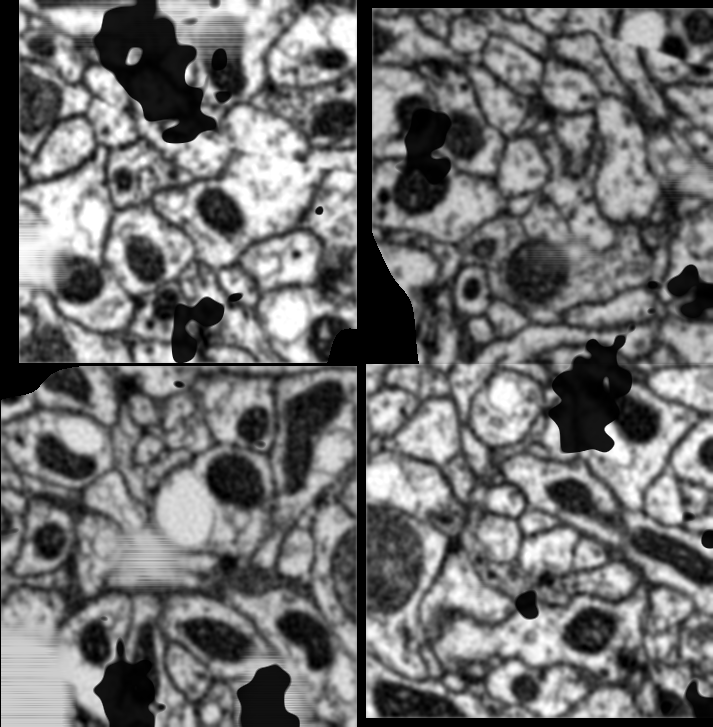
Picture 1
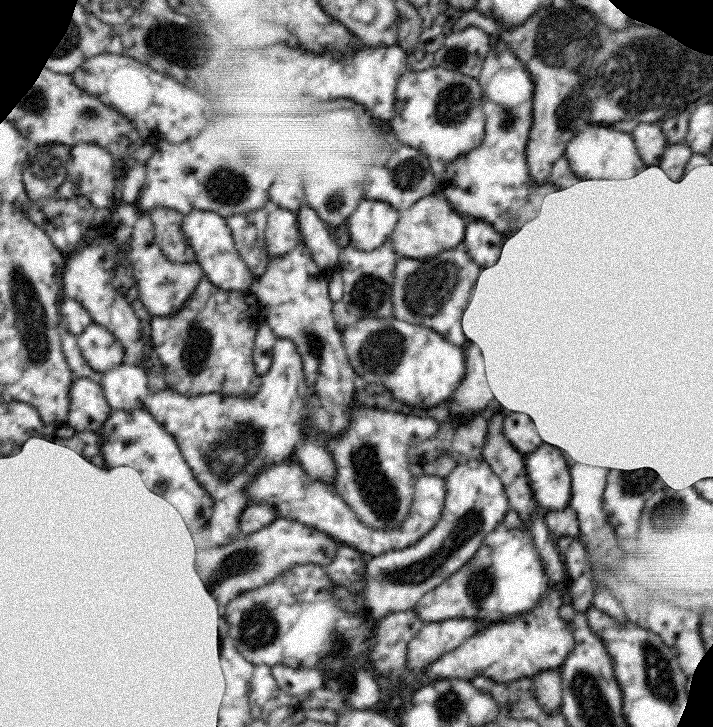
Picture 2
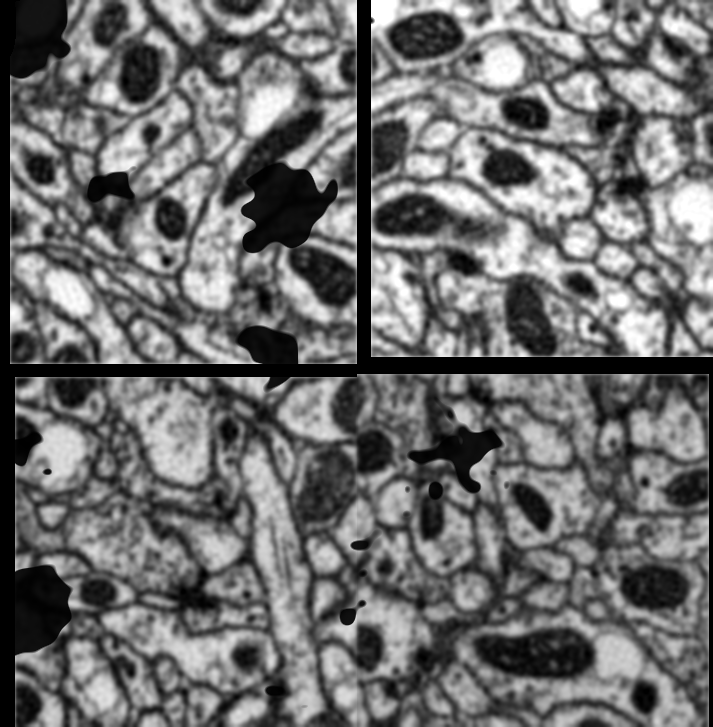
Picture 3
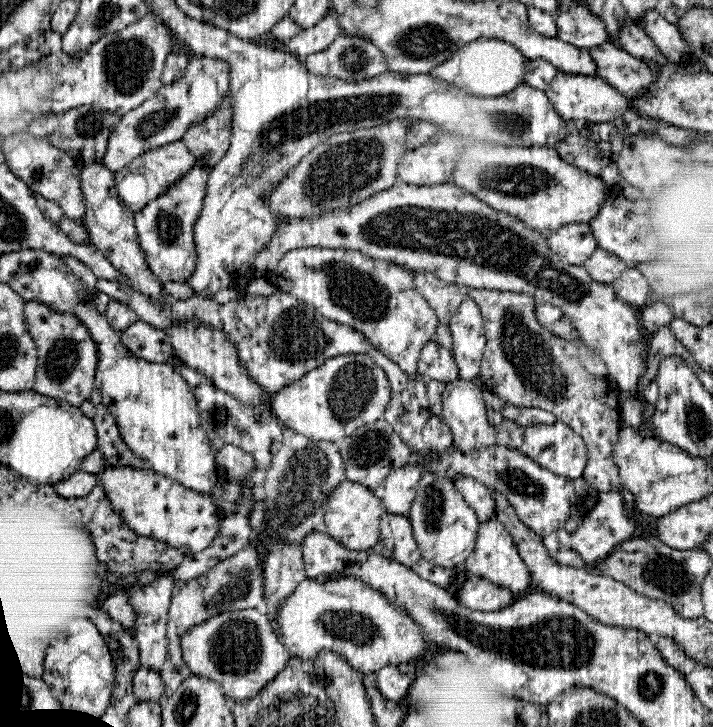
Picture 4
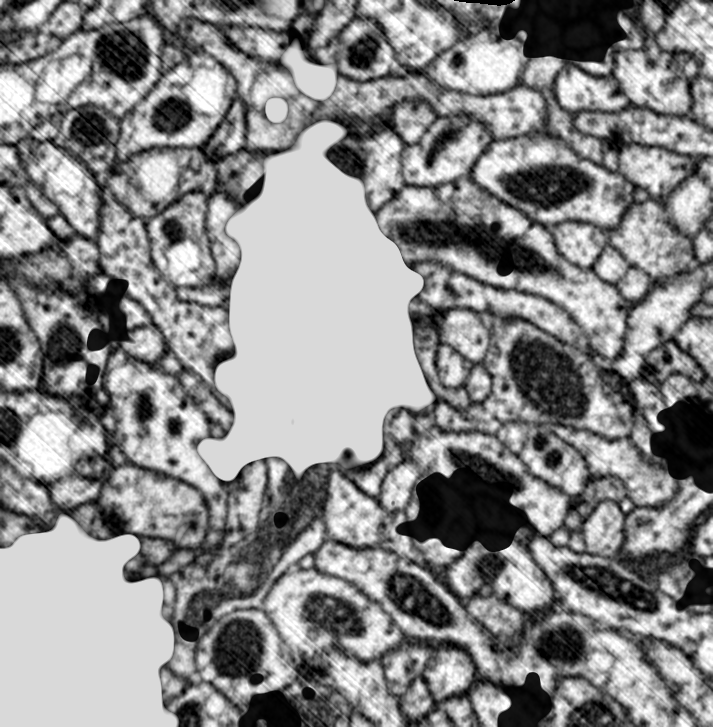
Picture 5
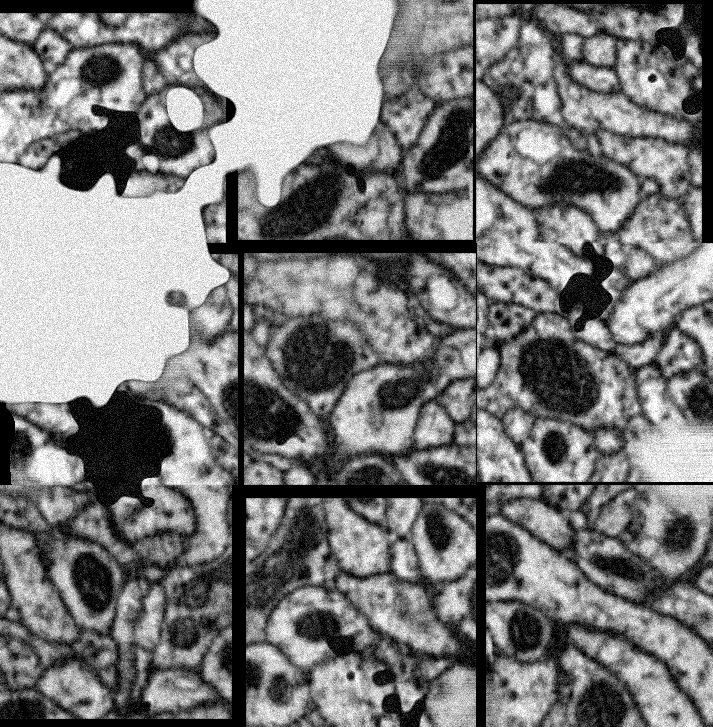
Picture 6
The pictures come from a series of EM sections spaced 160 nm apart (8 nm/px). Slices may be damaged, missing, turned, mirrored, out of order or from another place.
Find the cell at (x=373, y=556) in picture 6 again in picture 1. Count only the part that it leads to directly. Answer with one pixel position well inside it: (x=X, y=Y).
(x=72, y=142)

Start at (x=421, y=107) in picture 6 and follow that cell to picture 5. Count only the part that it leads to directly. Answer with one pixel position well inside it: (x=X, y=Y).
(x=410, y=120)

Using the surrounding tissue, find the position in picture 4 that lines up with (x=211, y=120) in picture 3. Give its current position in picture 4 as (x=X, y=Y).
(x=201, y=120)

